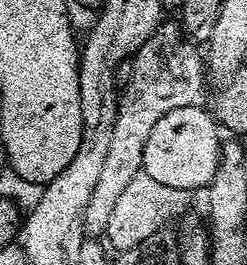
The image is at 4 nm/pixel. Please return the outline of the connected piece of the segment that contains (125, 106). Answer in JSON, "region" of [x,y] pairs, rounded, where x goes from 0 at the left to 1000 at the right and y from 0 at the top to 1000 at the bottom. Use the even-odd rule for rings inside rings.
{"region":[[[668,75],[636,102],[632,125],[607,132],[607,147],[591,147],[591,162],[575,162],[551,211],[530,219],[538,279],[526,313],[482,355],[478,449],[462,464],[462,513],[445,536],[445,570],[429,585],[397,691],[381,702],[381,736],[364,751],[364,766],[348,774],[340,872],[360,898],[405,902],[425,891],[433,845],[445,842],[474,755],[490,732],[502,732],[506,709],[522,702],[526,675],[579,642],[591,525],[607,525],[607,494],[623,494],[623,464],[640,464],[640,449],[656,449],[656,434],[672,434],[721,404],[789,396],[814,377],[806,366],[810,347],[826,336],[834,230],[814,189],[806,200],[785,174],[794,170],[765,151],[741,106],[709,75],[704,83]]]}

